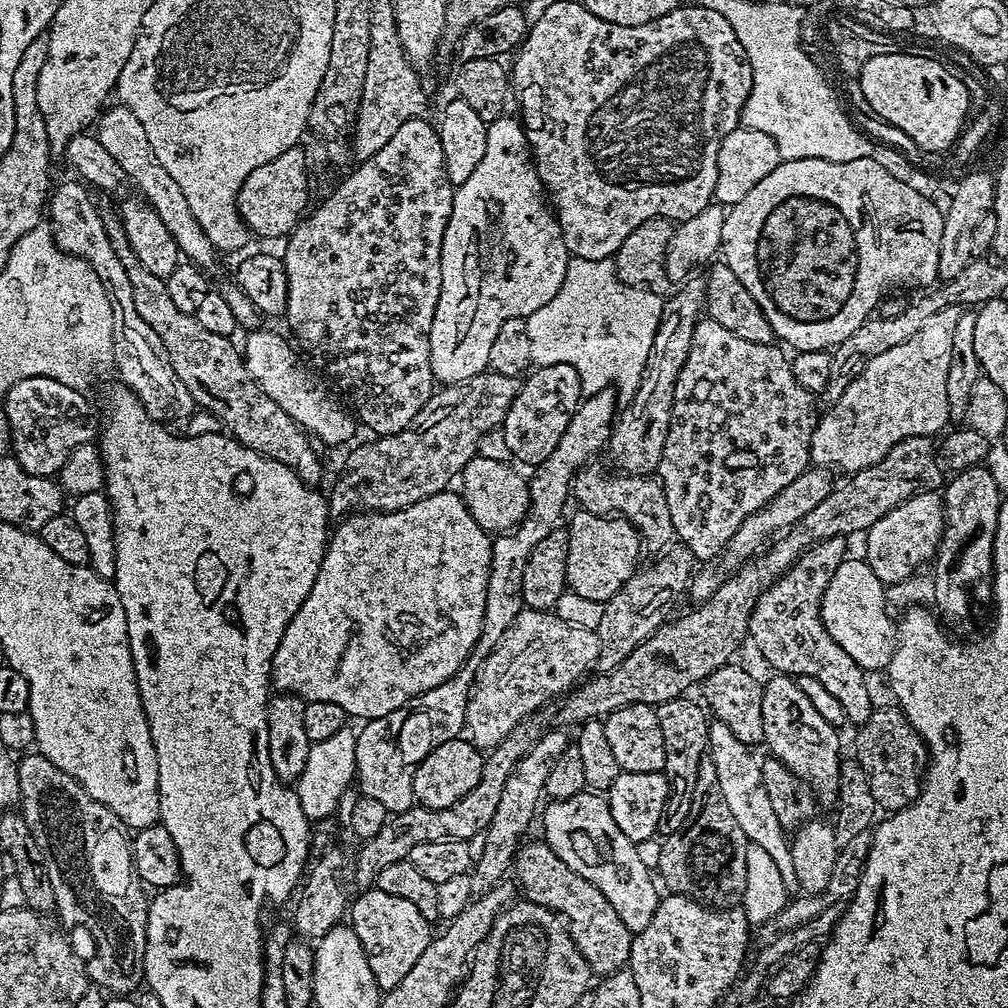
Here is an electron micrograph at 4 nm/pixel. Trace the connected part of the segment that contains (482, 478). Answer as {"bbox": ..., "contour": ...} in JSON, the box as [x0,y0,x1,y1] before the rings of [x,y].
{"bbox":[458,454,528,534],"contour":[[[477,454],[470,462],[466,462],[458,477],[464,505],[468,507],[478,526],[482,526],[482,530],[490,534],[511,532],[528,514],[528,480],[511,467],[511,463],[494,462],[494,458]]]}

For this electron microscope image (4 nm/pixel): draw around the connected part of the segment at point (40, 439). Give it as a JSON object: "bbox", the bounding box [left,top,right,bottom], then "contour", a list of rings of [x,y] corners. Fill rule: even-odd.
{"bbox":[2,376,98,477],"contour":[[[41,376],[22,378],[22,382],[14,382],[14,386],[10,386],[10,390],[2,397],[2,411],[6,414],[8,429],[12,435],[10,452],[27,472],[55,477],[66,462],[66,458],[74,454],[77,446],[97,439],[98,416],[96,420],[96,412],[88,405],[84,395],[85,393],[79,388],[71,388],[54,378]]]}

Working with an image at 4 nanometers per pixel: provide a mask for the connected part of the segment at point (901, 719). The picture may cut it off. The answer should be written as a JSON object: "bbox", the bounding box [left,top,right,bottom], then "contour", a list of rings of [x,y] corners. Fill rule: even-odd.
{"bbox":[855,706,930,813],"contour":[[[898,706],[892,708],[877,707],[871,719],[859,725],[856,736],[855,759],[864,767],[870,778],[870,788],[881,809],[889,813],[900,811],[919,796],[922,789],[922,777],[930,763],[928,746],[924,743],[906,714]]]}

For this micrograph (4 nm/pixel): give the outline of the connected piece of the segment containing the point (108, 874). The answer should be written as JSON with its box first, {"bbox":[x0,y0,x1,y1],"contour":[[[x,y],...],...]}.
{"bbox":[16,754,150,997],"contour":[[[24,754],[19,757],[16,769],[20,791],[18,811],[24,817],[26,826],[30,826],[34,842],[42,846],[42,858],[46,858],[46,870],[54,886],[55,915],[60,916],[59,923],[65,929],[81,928],[92,939],[92,953],[84,960],[84,970],[88,973],[89,981],[113,997],[127,997],[136,987],[144,984],[146,918],[150,903],[149,897],[144,897],[146,885],[135,869],[129,829],[124,827],[114,810],[90,798],[84,787],[70,778],[66,770],[58,770],[50,758],[39,754]]]}

